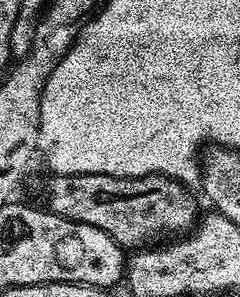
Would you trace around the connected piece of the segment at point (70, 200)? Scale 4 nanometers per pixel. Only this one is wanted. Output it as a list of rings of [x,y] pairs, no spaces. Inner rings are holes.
[[[72,174],[52,175],[48,179],[47,210],[63,219],[94,225],[126,249],[143,246],[162,233],[183,234],[198,221],[198,205],[191,190],[165,175],[148,174],[132,179],[110,174]]]

